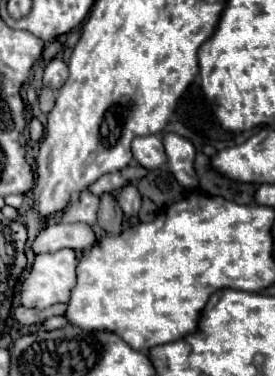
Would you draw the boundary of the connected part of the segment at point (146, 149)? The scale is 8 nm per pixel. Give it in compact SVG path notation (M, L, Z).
M157 135L133 139L131 151L133 151L135 161L145 169L157 169L167 161L161 137L157 137Z

